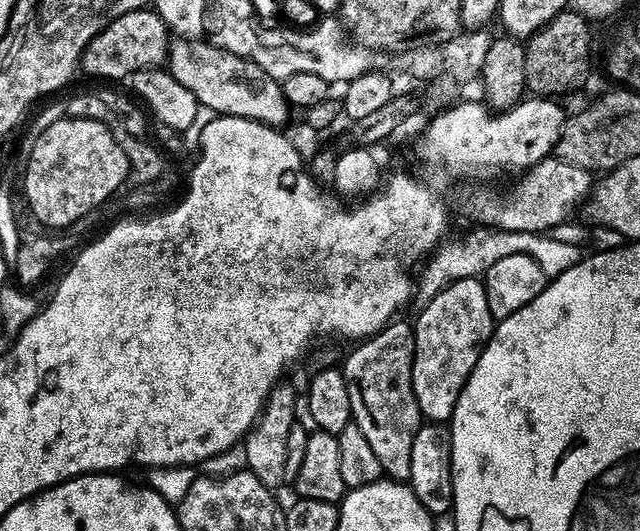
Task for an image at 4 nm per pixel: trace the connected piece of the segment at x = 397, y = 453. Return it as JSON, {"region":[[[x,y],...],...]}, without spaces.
{"region":[[[391,321],[377,334],[360,340],[354,346],[357,348],[346,357],[343,370],[347,381],[347,393],[351,393],[352,422],[357,423],[359,429],[363,429],[375,457],[379,457],[382,472],[388,478],[405,481],[408,480],[411,473],[411,444],[415,441],[415,433],[421,428],[423,416],[415,401],[413,382],[411,381],[413,358],[415,357],[413,323],[397,322]]]}

